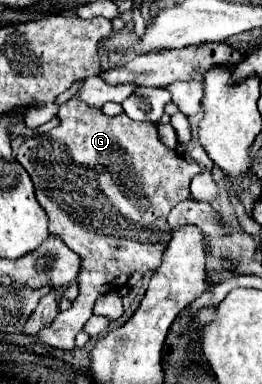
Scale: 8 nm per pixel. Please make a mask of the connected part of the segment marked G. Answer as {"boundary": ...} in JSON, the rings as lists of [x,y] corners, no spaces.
{"boundary":[[[78,97],[64,103],[56,117],[60,123],[44,135],[26,139],[20,145],[16,159],[28,171],[34,183],[36,199],[48,215],[50,233],[60,237],[62,243],[82,259],[82,269],[78,275],[80,293],[72,307],[68,311],[60,311],[48,327],[40,329],[32,337],[48,347],[74,349],[74,337],[92,317],[96,297],[118,291],[122,285],[126,285],[132,271],[152,273],[158,269],[162,253],[172,237],[166,215],[174,205],[190,197],[190,181],[200,173],[200,167],[162,145],[154,123],[132,121],[126,115],[108,117],[100,109],[82,103]]]}

